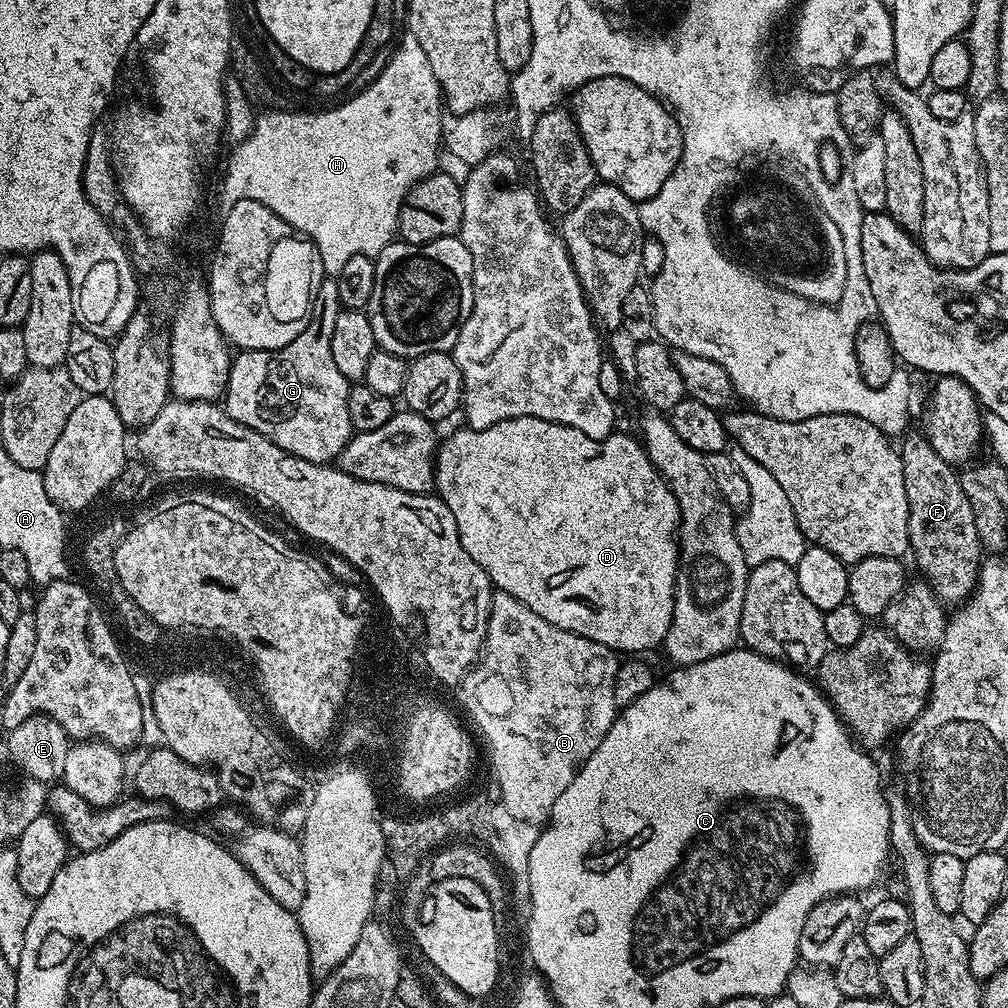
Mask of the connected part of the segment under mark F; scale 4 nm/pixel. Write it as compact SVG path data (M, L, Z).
M909 431L899 441L898 451L902 458L902 478L906 482L908 547L913 553L916 551L919 575L927 580L928 585L936 592L937 598L944 601L945 605L959 606L975 592L976 579L980 577L982 545L978 538L978 530L974 526L974 510L970 510L970 502L966 502L966 494L962 494L957 469L935 453L923 431Z

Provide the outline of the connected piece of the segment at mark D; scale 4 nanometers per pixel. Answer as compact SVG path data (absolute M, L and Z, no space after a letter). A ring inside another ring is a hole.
M523 416L499 420L494 426L486 426L486 430L478 430L461 426L453 436L439 441L434 461L434 492L440 501L454 514L454 522L458 526L458 534L466 554L486 570L493 585L507 596L518 598L534 614L546 618L554 626L567 632L576 632L587 640L608 642L608 632L600 621L604 620L604 592L612 588L612 592L624 592L624 588L652 588L652 592L660 592L660 580L656 580L656 562L662 559L662 553L656 550L656 506L662 503L660 496L648 492L644 496L644 480L660 480L660 472L652 465L652 459L644 450L644 445L635 435L619 436L613 434L605 440L586 438L582 430L571 428L565 424L555 424L542 418ZM624 504L632 504L628 512L624 512Z

